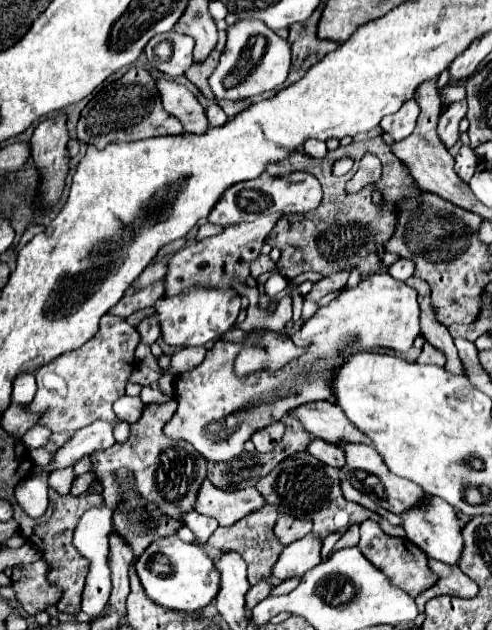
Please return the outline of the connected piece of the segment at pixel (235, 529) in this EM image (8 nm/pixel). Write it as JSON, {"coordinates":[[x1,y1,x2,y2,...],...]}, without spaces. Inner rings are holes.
{"coordinates":[[264,503,258,511,252,511,250,515,246,515,244,519,240,519,238,523,230,525,230,527,218,527,210,539,208,545,226,553,226,551,236,551,242,555,242,559,248,563,248,579,250,585,258,583,258,579,266,579,272,577,272,565,278,561,284,545,276,539,274,535,274,523,278,517,278,507,272,503]]}

